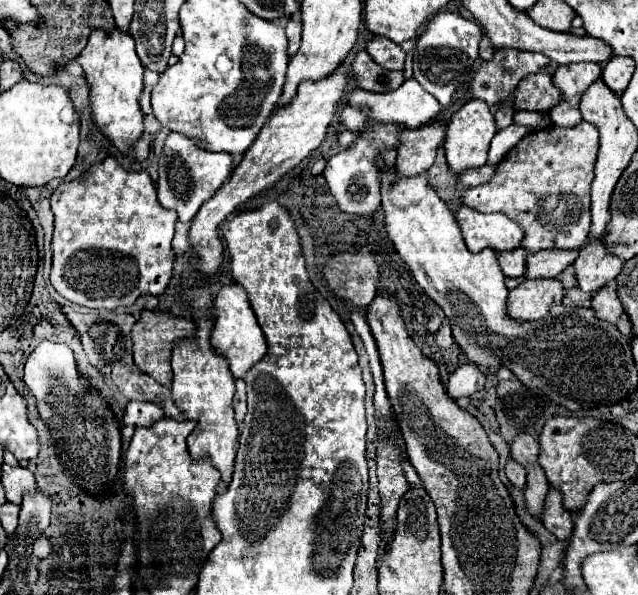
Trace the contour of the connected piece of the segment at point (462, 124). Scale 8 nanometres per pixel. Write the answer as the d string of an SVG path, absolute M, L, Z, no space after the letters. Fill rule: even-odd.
M468 100L462 104L450 118L448 128L446 128L446 140L444 140L444 150L446 150L446 160L448 166L454 174L464 172L466 168L480 168L486 164L488 158L488 148L490 140L496 134L496 122L492 114L492 106L488 106L484 100Z

